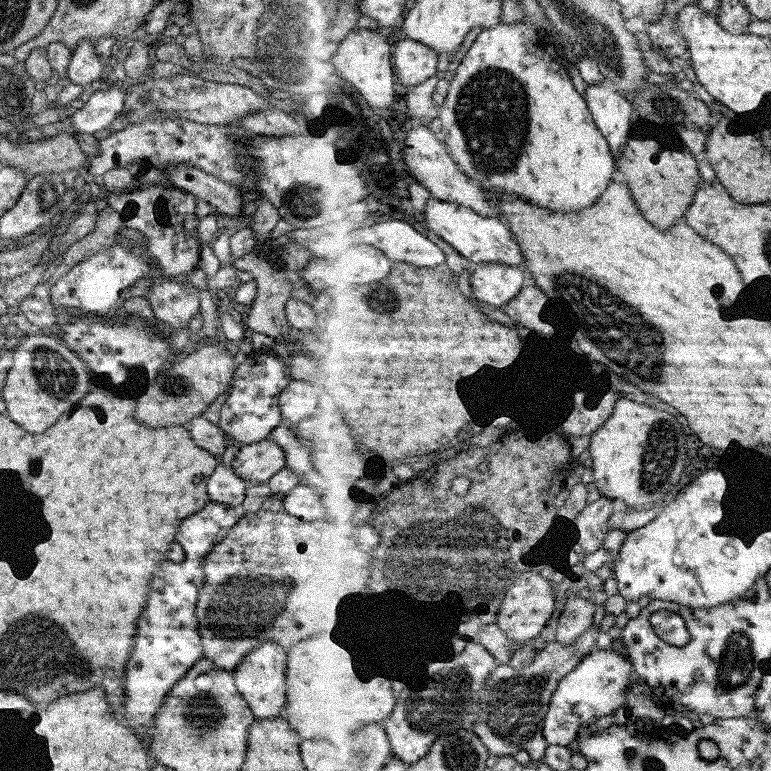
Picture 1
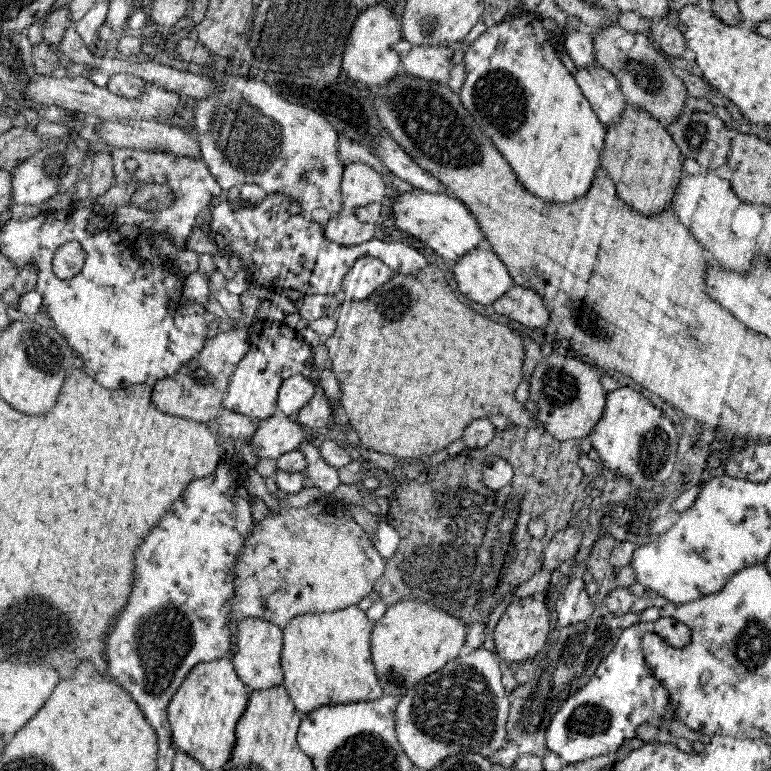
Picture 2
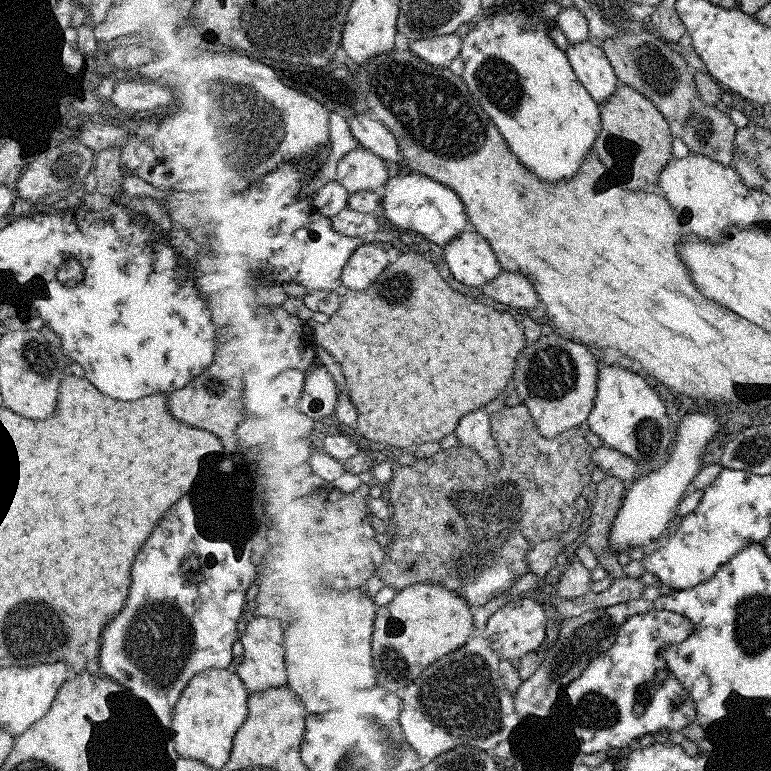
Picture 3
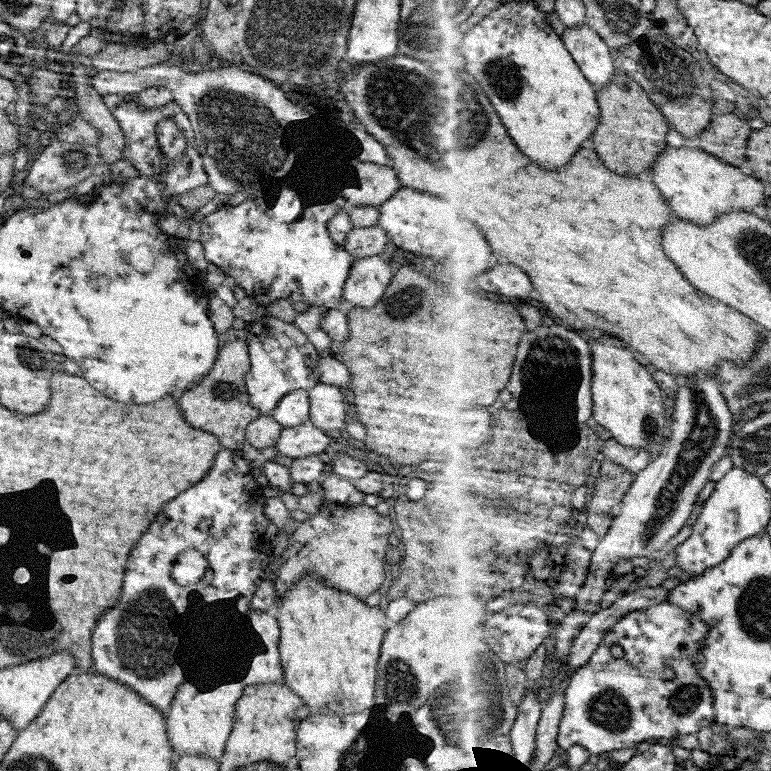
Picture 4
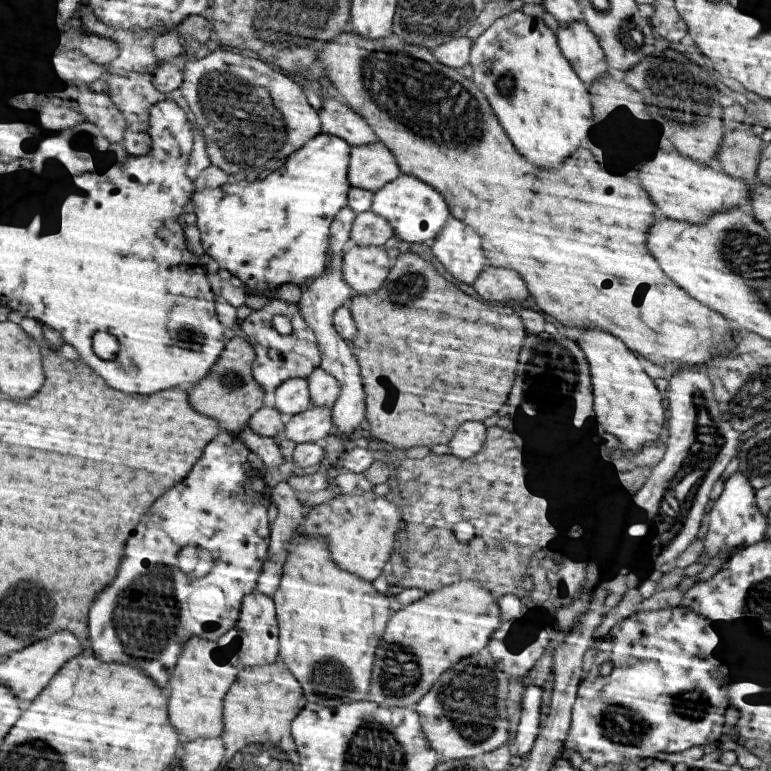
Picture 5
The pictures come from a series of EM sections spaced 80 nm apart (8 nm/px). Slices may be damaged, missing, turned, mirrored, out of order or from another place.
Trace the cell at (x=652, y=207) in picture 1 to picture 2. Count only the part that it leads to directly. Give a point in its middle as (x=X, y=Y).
(x=645, y=165)

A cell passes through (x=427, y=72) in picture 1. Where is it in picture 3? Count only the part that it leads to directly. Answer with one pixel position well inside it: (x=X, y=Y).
(x=437, y=51)

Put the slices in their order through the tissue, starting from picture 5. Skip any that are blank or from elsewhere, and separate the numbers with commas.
5, 4, 3, 2, 1

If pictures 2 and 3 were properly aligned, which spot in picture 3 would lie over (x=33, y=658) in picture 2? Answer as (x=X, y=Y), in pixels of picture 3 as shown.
(x=36, y=667)

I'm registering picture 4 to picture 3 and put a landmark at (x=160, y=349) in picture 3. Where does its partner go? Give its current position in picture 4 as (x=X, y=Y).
(x=158, y=351)

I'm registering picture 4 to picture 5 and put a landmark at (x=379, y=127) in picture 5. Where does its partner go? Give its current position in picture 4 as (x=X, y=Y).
(x=380, y=138)

